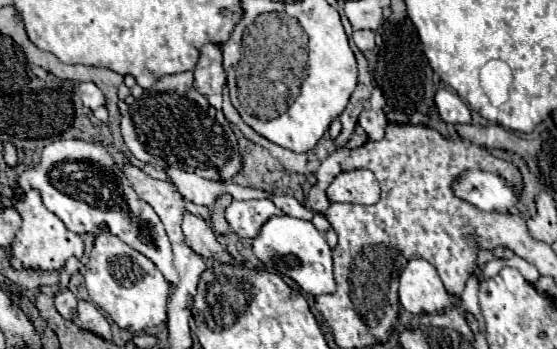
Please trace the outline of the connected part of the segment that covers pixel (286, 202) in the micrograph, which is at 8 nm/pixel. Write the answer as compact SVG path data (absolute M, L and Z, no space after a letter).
M272 196L270 198L278 208L282 208L288 216L294 216L294 218L302 218L302 220L312 220L312 210L306 210L296 198L292 196Z

